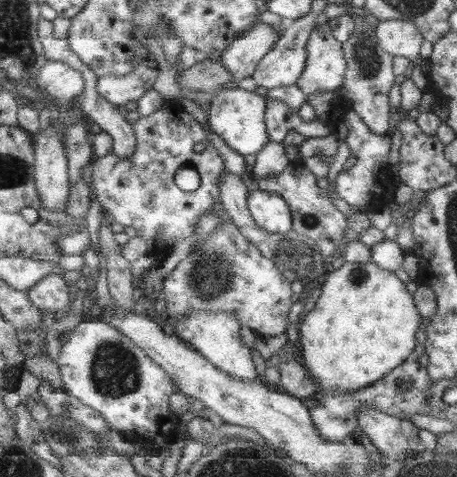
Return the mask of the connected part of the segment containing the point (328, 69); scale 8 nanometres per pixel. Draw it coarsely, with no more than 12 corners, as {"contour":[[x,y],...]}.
{"contour":[[331,26],[308,40],[296,86],[307,97],[335,93],[345,69]]}

